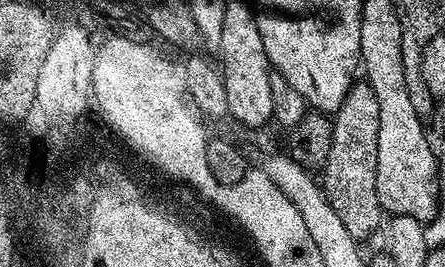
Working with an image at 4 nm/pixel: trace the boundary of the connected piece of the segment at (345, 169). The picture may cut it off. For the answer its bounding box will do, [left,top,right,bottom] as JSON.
[322,82,382,242]

